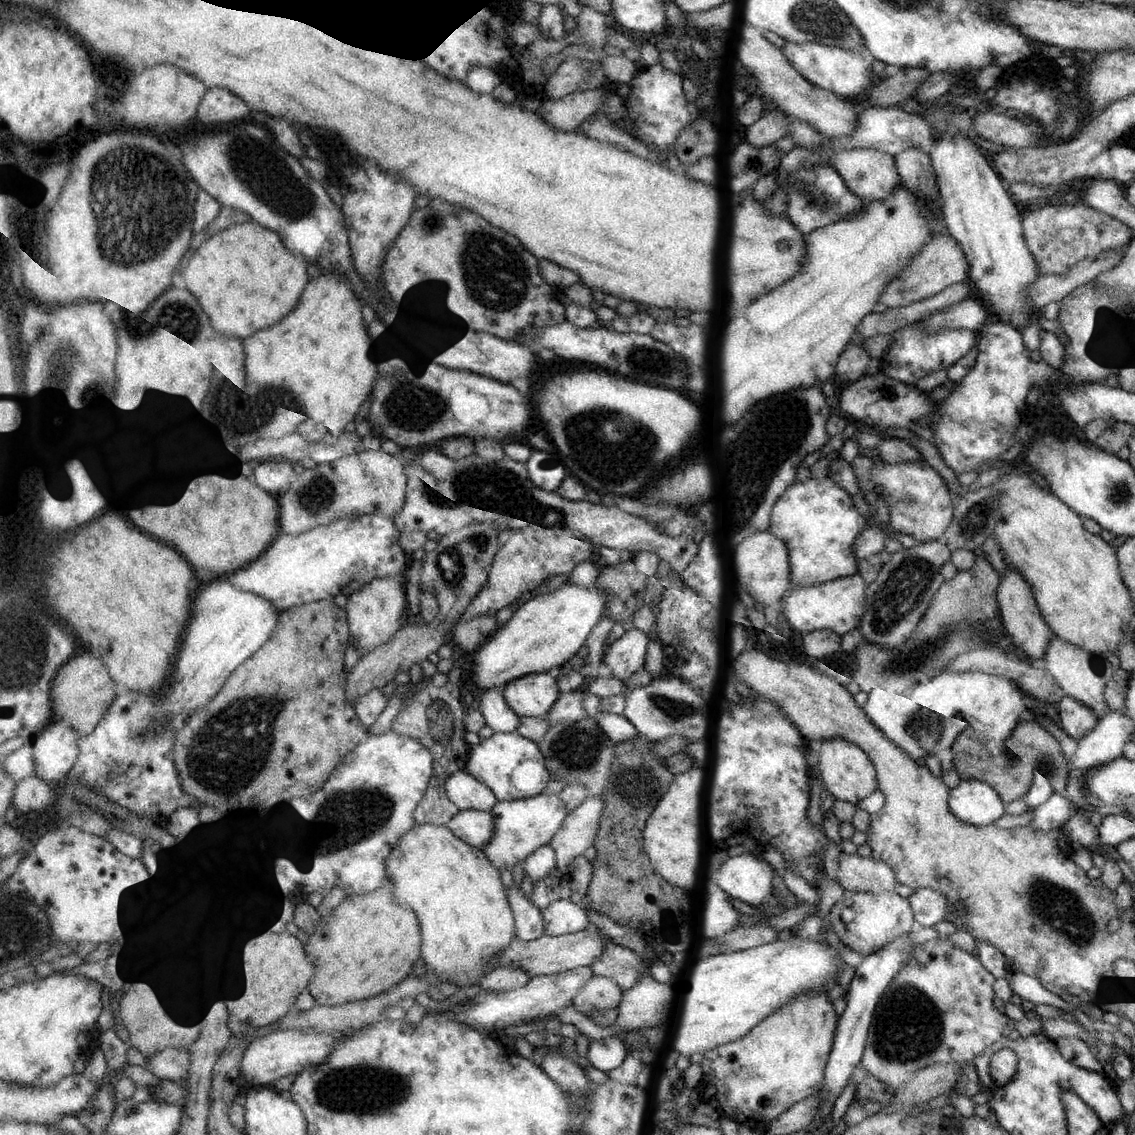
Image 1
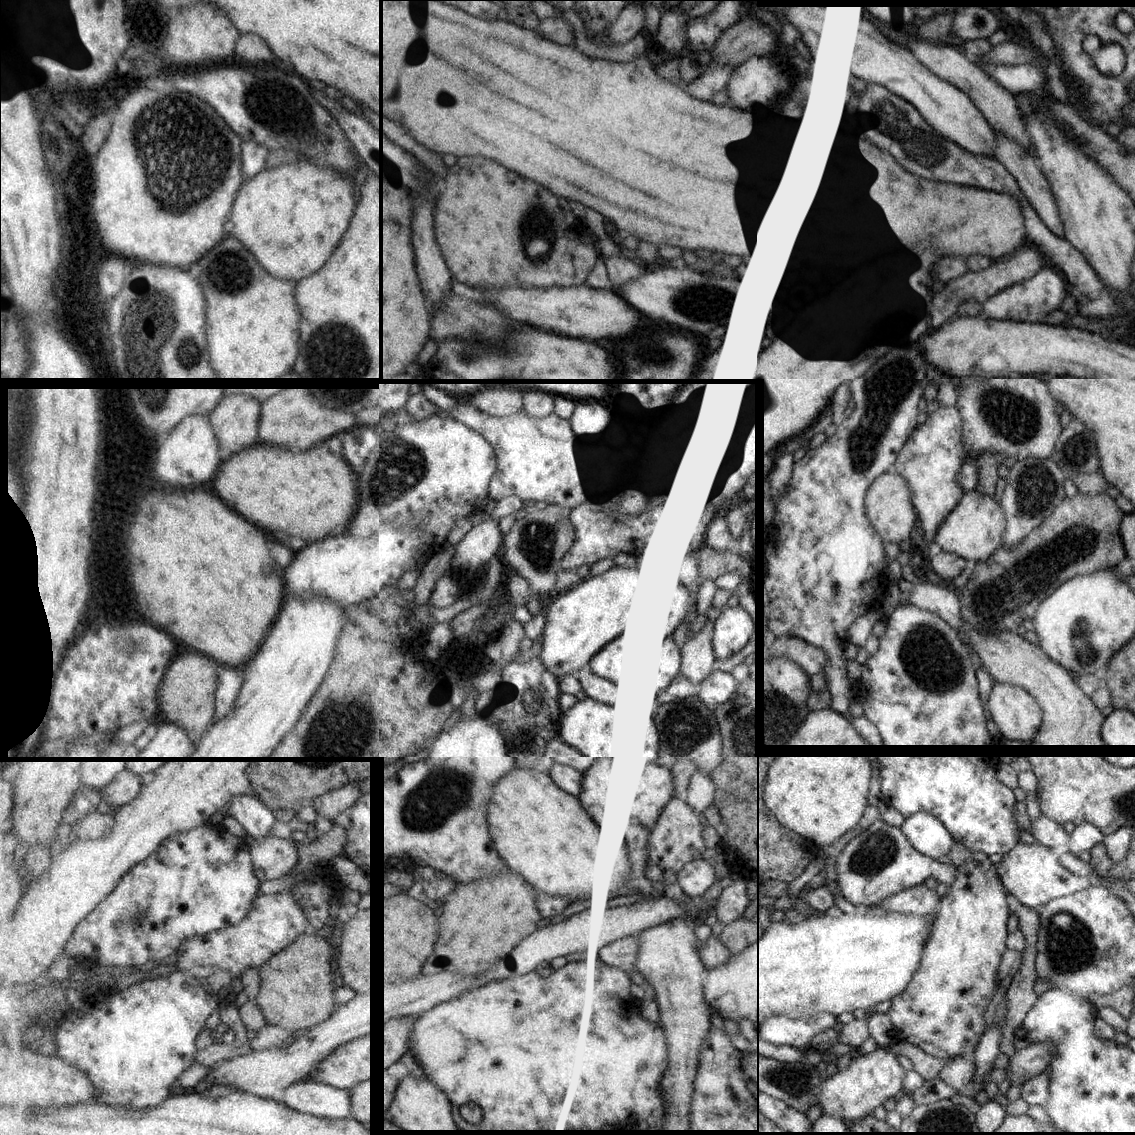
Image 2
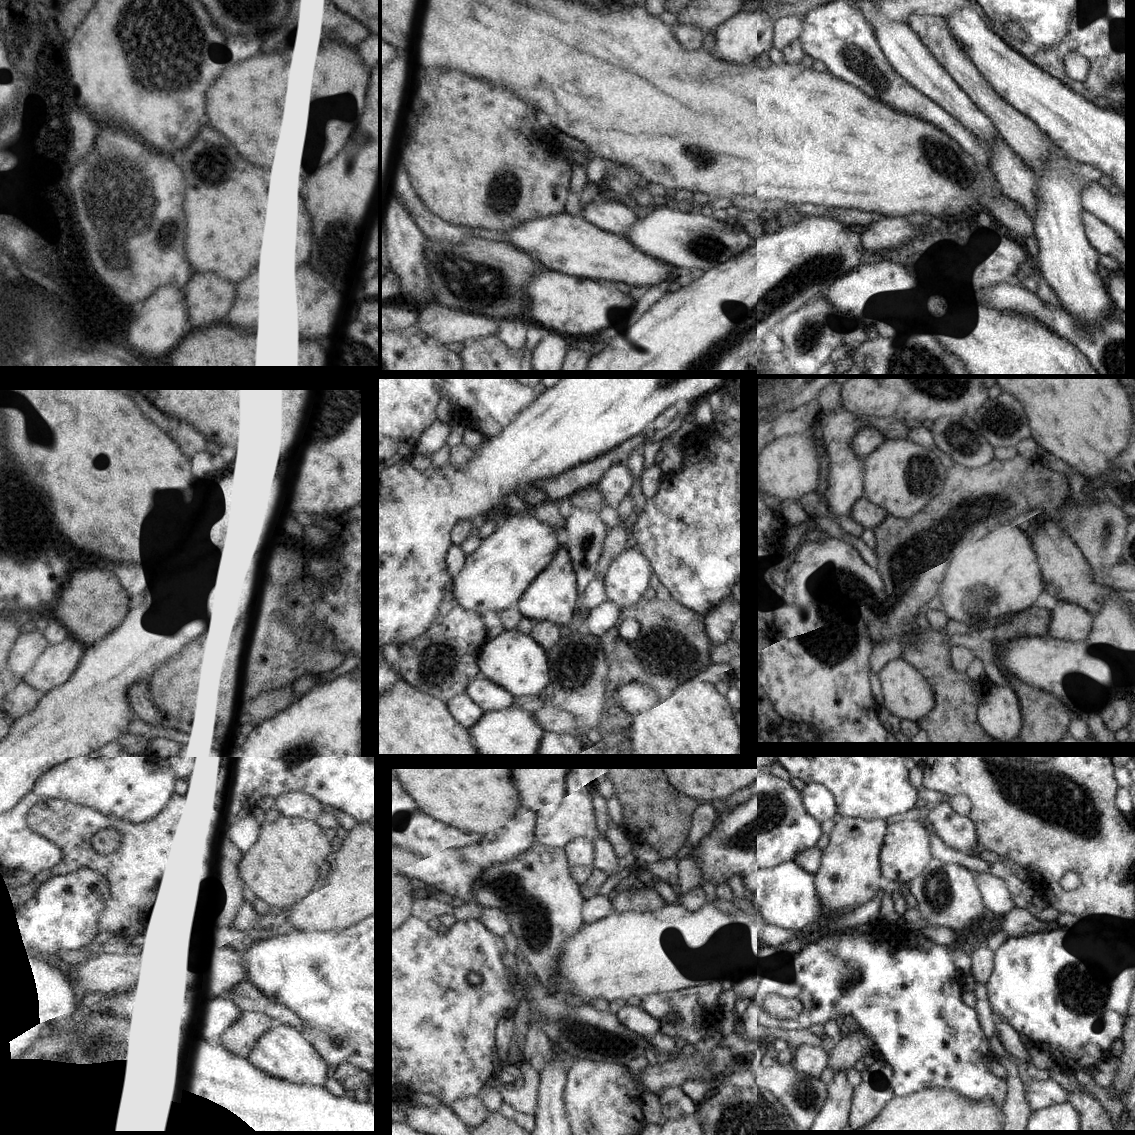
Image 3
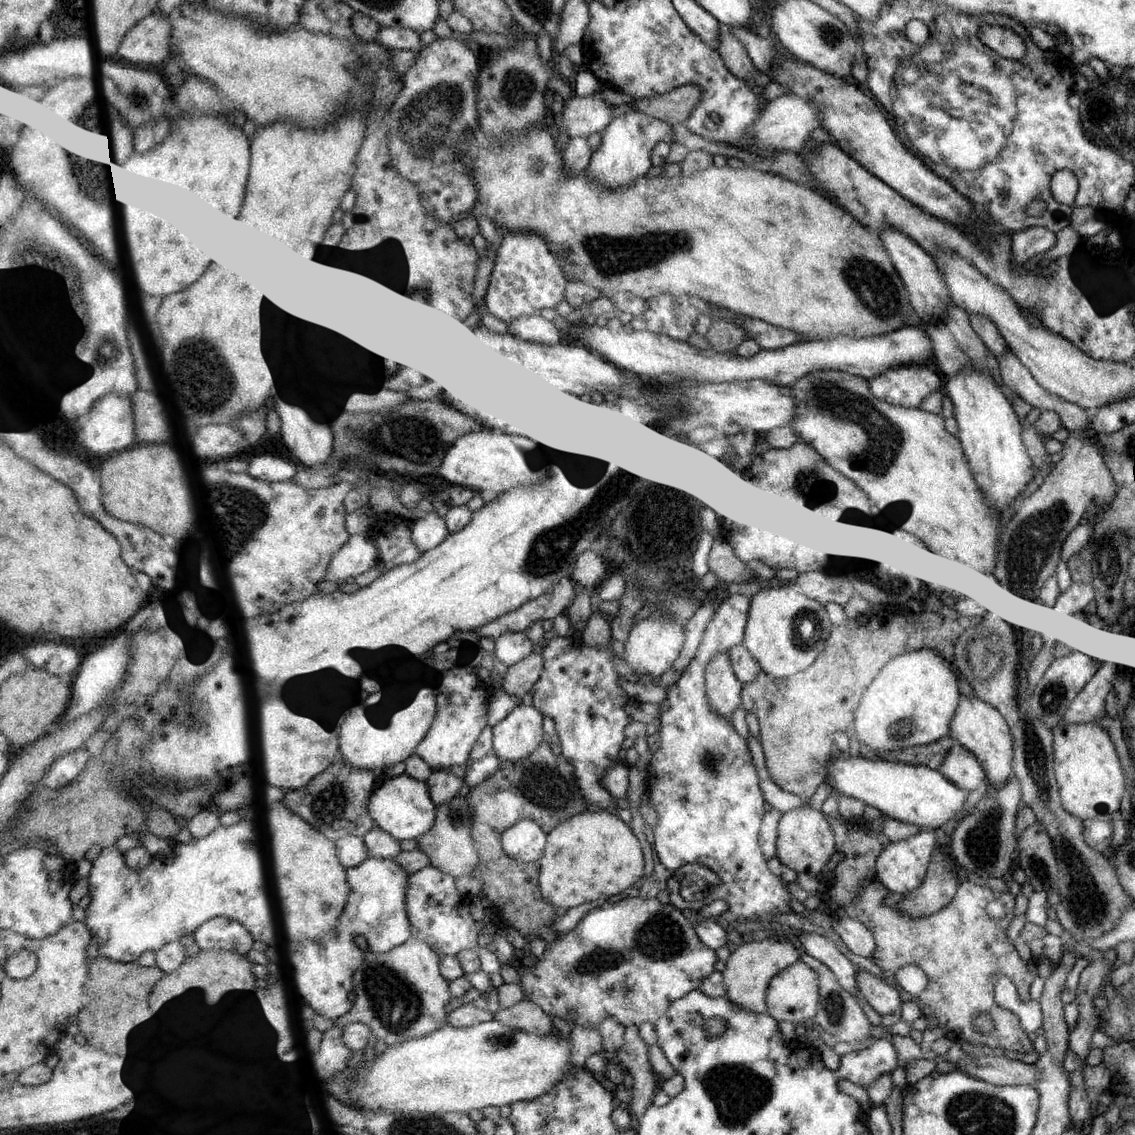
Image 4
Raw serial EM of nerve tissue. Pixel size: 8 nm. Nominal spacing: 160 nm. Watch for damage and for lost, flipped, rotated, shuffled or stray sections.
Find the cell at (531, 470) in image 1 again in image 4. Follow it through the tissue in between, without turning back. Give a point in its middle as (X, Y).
(427, 534)

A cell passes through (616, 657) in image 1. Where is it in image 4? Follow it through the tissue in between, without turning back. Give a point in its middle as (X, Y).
(521, 731)

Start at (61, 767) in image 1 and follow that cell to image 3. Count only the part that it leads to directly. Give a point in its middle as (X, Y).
(55, 666)

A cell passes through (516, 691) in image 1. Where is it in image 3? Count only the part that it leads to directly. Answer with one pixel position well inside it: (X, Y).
(551, 598)

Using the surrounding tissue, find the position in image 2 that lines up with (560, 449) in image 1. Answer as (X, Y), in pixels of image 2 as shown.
(596, 395)

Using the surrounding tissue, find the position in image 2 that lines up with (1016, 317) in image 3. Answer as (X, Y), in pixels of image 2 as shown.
(1078, 364)

